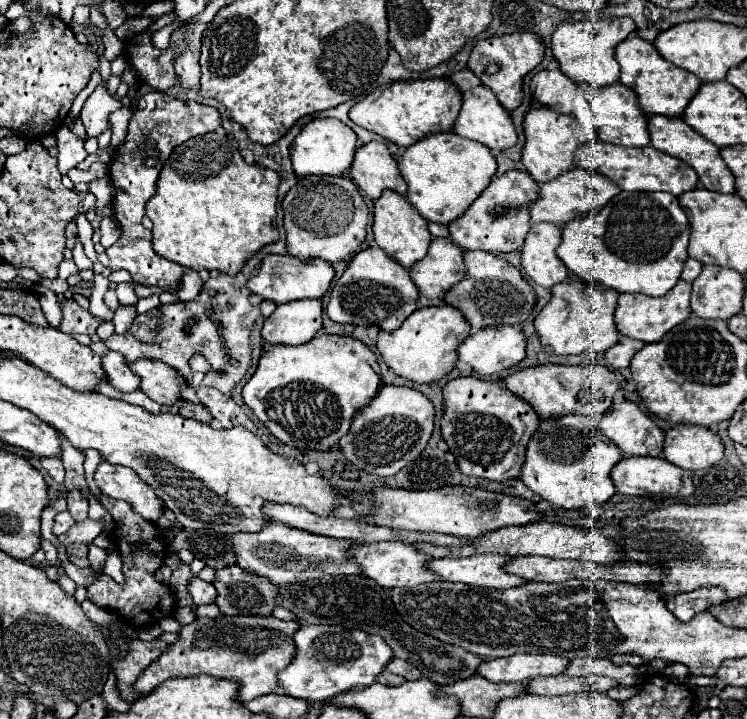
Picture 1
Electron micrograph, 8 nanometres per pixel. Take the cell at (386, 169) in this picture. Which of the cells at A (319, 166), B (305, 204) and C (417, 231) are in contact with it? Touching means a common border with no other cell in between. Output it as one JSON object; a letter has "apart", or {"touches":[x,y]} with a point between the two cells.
{"A":{"touches":[353,157]},"B":{"touches":[355,184]},"C":{"touches":[390,189]}}

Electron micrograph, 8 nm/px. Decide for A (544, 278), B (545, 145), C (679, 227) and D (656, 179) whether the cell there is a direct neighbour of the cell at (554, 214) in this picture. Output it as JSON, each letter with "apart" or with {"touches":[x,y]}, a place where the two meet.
{"A":{"touches":[548,221]},"B":{"touches":[556,176]},"C":{"touches":[592,212]},"D":{"touches":[603,175]}}

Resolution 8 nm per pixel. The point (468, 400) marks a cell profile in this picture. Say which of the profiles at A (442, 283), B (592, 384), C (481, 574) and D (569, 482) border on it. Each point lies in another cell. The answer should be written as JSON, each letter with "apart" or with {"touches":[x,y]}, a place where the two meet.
{"A":"apart","B":{"touches":[524,401]},"C":"apart","D":{"touches":[526,447]}}

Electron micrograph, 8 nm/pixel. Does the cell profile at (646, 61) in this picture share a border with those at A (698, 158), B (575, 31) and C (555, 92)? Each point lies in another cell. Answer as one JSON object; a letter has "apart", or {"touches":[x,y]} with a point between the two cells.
{"A":{"touches":[664,115]},"B":{"touches":[616,58]},"C":"apart"}

